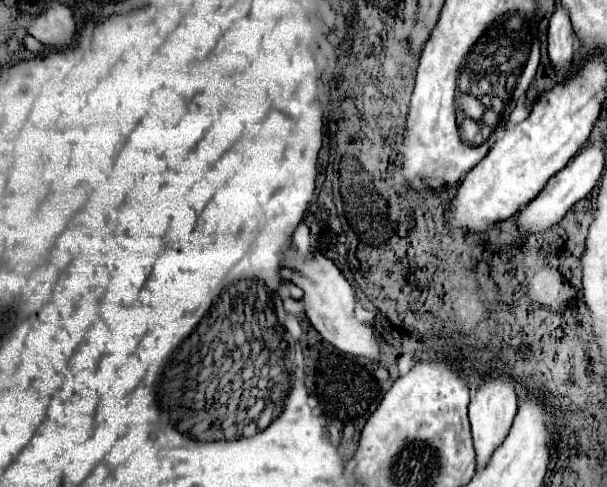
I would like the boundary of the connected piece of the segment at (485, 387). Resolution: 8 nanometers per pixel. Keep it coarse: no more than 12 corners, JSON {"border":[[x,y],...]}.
{"border":[[489,377],[469,403],[477,469],[505,439],[517,393]]}

